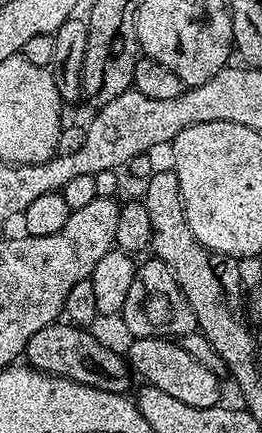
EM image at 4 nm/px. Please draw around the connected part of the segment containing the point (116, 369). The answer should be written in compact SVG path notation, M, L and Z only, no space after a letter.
M54 321L39 332L34 332L34 336L30 336L23 357L27 365L41 374L53 374L59 378L81 382L83 386L90 388L127 395L133 389L132 378L134 379L127 357L121 351L119 354L118 351L111 350L106 343L99 342L94 335L88 333L92 332L73 326L67 321Z

